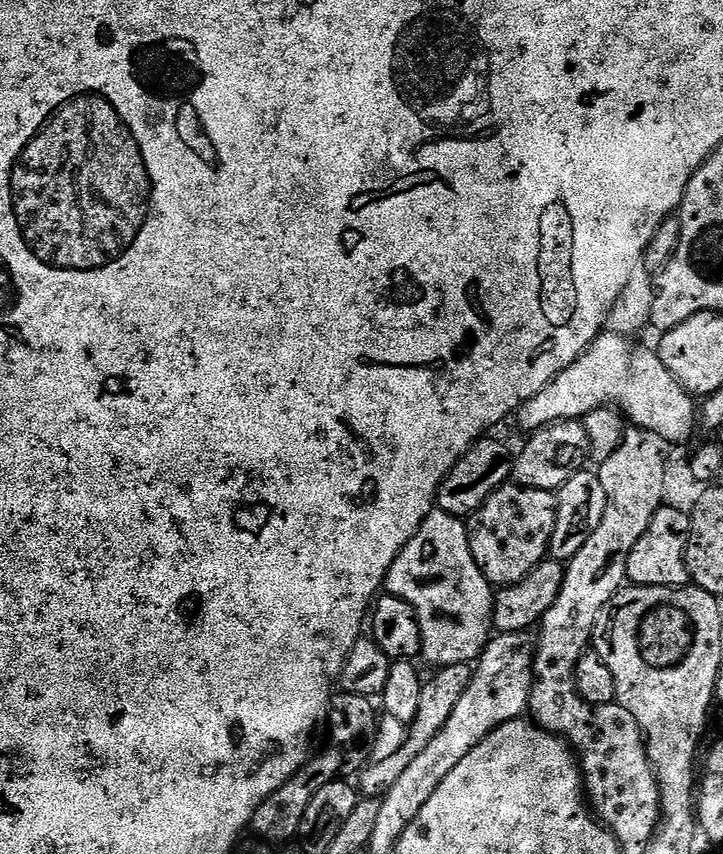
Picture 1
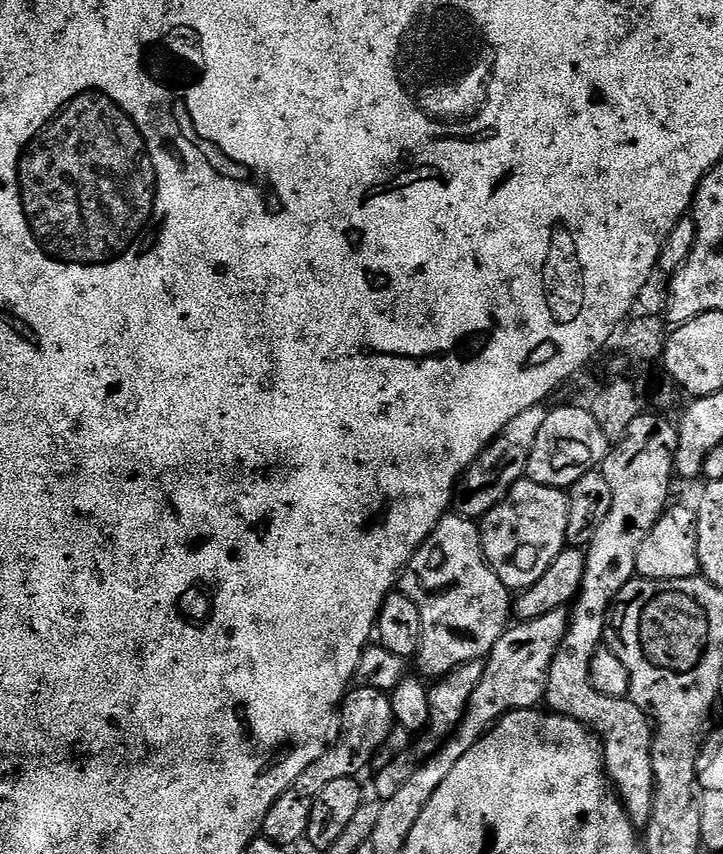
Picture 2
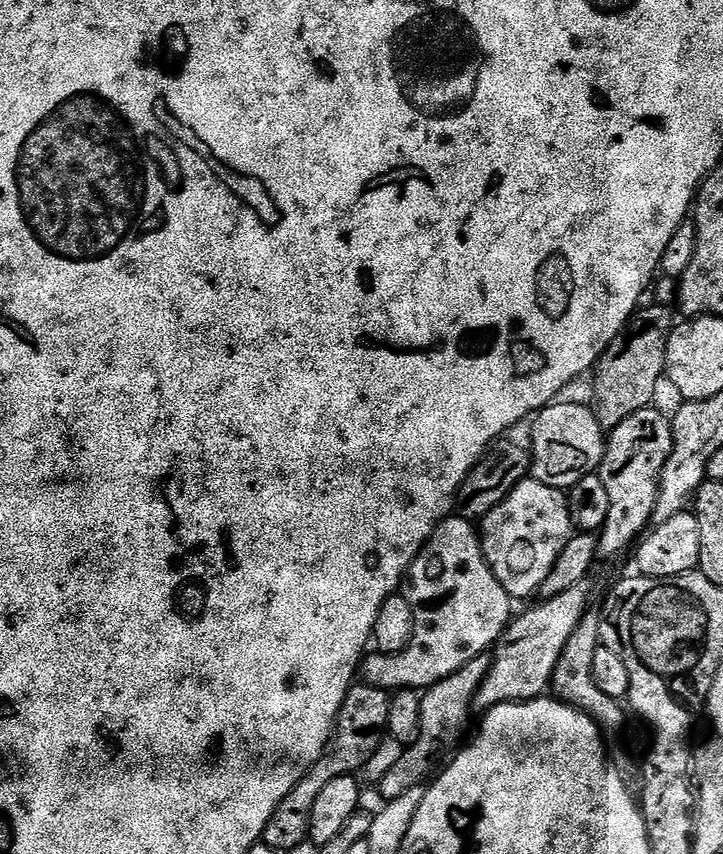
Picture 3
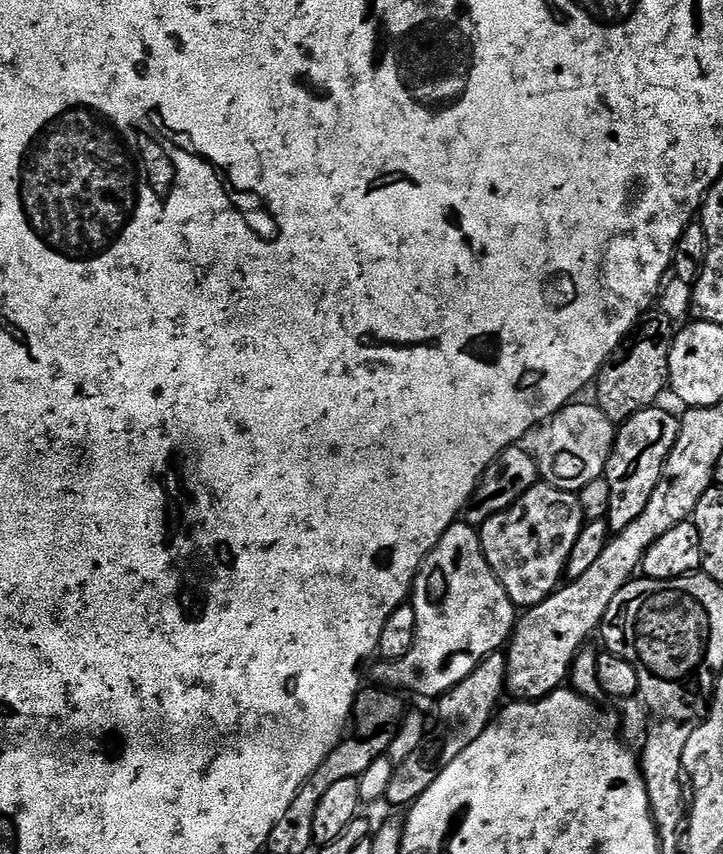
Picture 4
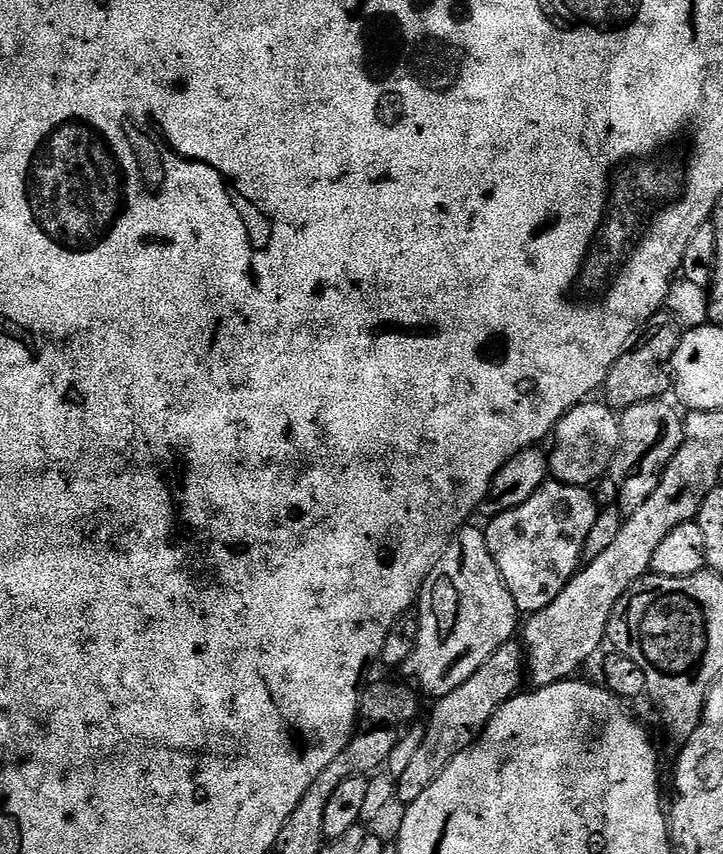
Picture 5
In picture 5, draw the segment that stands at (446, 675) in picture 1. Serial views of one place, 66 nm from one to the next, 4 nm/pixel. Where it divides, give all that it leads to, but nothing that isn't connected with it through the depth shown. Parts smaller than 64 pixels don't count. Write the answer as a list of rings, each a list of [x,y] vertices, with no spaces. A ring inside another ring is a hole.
[[[515,639],[507,640],[502,646],[498,646],[498,650],[494,650],[494,654],[489,658],[481,668],[474,670],[474,674],[470,674],[470,678],[466,678],[466,682],[462,682],[462,686],[458,686],[454,690],[450,690],[450,694],[439,697],[435,701],[436,704],[432,708],[432,717],[428,720],[428,729],[423,729],[420,737],[420,745],[418,751],[414,753],[414,758],[410,758],[410,762],[406,765],[406,770],[402,770],[402,774],[395,777],[394,780],[394,796],[397,801],[401,800],[401,805],[407,806],[412,804],[418,798],[422,798],[422,794],[426,794],[426,790],[432,783],[439,778],[442,770],[453,758],[464,748],[470,747],[476,737],[484,731],[484,727],[490,722],[490,718],[502,707],[507,700],[512,699],[521,691],[520,683],[526,680],[526,653]]]

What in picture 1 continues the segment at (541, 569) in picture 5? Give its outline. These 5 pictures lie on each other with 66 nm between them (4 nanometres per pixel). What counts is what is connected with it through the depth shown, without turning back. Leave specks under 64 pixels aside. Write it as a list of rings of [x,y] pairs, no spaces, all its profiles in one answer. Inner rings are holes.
[[[509,482],[503,484],[498,490],[494,490],[482,507],[467,517],[468,541],[472,557],[478,570],[482,570],[482,574],[488,579],[489,584],[493,586],[516,584],[522,578],[526,578],[526,574],[530,574],[530,570],[534,570],[534,566],[538,566],[546,559],[549,555],[550,538],[554,534],[556,497],[555,491],[523,488],[518,483]]]

